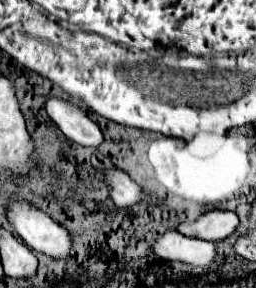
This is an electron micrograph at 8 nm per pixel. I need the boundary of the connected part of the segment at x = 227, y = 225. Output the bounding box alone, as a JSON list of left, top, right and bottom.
[179,210,239,240]

